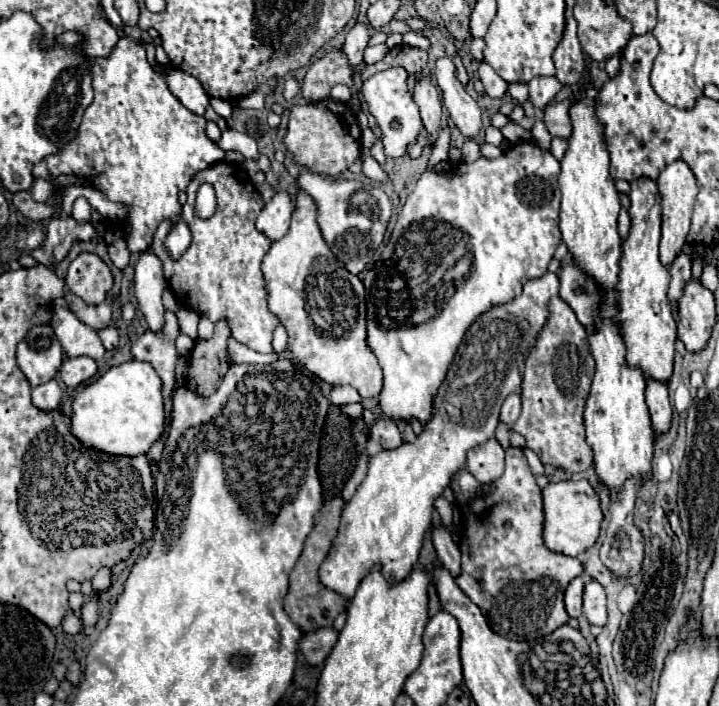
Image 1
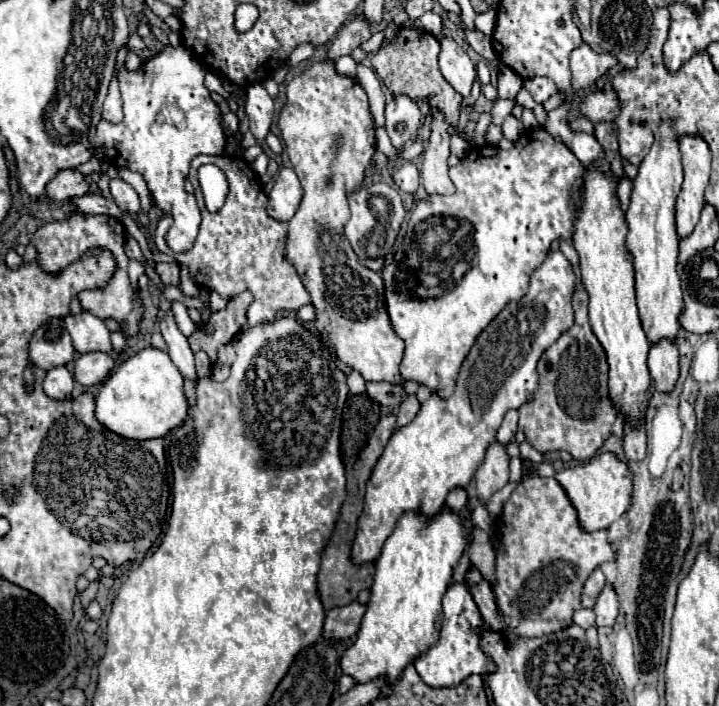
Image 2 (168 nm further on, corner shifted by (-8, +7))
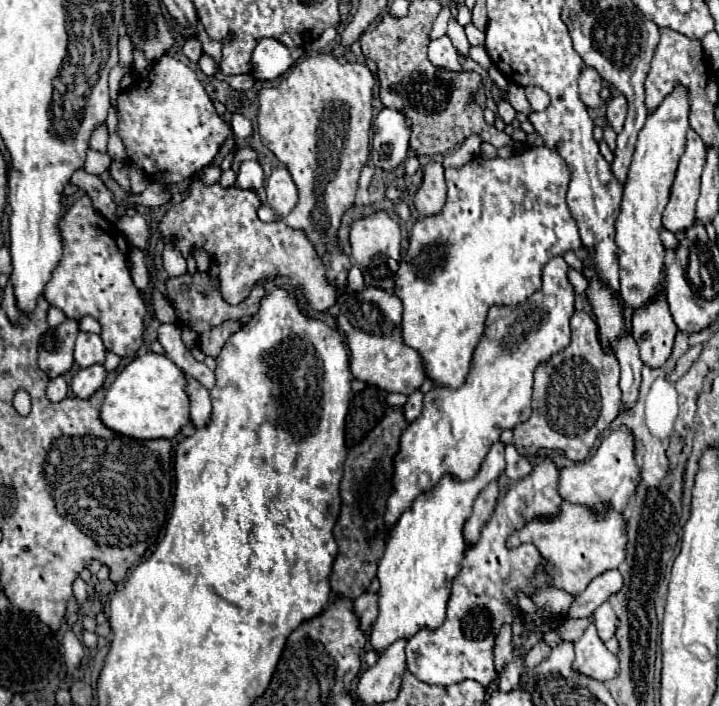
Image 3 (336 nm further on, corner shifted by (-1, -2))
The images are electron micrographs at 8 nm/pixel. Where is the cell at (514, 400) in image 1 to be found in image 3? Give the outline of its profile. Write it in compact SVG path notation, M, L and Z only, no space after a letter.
M494 442L480 472L470 482L458 482L450 476L442 478L432 490L420 494L412 508L408 508L392 526L384 556L378 564L378 618L370 632L374 652L380 654L392 642L400 638L408 640L422 628L436 630L442 626L450 596L450 578L456 578L466 550L466 542L462 538L466 516L470 516L472 502L480 490L488 482L496 480L504 472L504 466L504 444Z

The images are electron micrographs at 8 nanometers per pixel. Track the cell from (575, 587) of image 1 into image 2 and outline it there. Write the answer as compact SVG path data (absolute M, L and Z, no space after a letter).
M595 569L589 579L585 581L585 587L583 587L583 595L581 595L581 601L583 601L583 607L593 607L595 601L597 601L597 595L601 593L601 589L605 587L605 575L601 569Z

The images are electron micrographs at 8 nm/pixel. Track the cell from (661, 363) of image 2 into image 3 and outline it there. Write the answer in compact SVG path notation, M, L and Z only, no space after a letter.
M664 294L632 316L632 336L640 348L640 360L648 368L662 368L666 364L676 332Z

